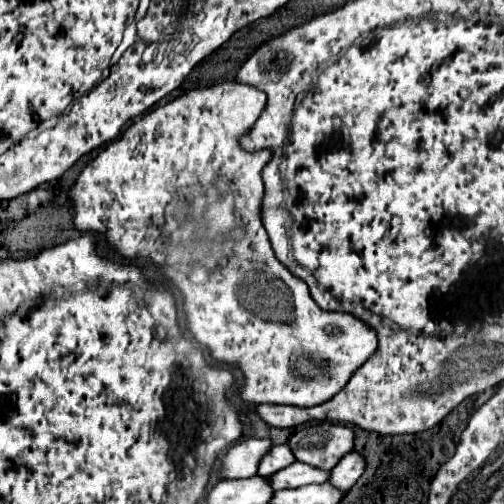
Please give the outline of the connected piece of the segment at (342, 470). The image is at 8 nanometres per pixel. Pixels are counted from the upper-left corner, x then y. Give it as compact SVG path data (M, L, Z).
M349 452L345 454L331 470L329 470L329 480L327 484L331 484L333 488L341 488L341 490L349 490L359 476L363 474L365 468L365 460L357 454L357 452Z

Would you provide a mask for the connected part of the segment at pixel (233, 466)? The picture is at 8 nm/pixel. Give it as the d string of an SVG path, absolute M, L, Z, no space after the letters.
M257 438L233 444L221 460L221 468L217 472L219 478L235 480L255 476L261 456L265 456L265 452L269 452L271 446L273 444L269 440L257 440Z

